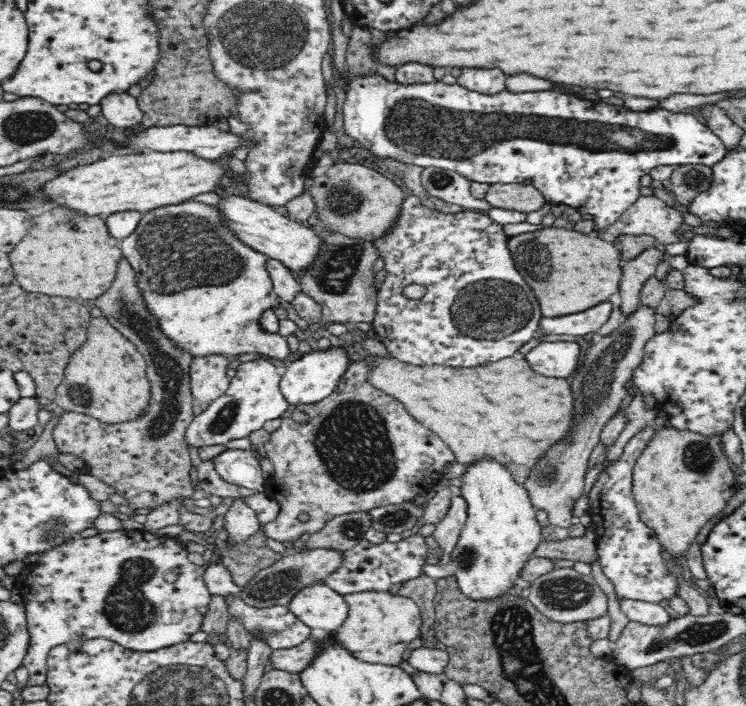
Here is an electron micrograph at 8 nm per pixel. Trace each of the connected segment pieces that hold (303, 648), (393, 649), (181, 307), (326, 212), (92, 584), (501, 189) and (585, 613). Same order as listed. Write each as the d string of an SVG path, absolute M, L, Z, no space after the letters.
M308 638L289 649L271 650L269 660L276 670L299 673L312 660L320 645L321 640Z
M395 591L389 592L358 592L343 596L348 605L348 616L334 633L334 637L354 657L369 663L382 663L398 666L404 660L404 650L410 642L421 634L421 611L410 598L400 597Z
M184 201L145 212L136 230L124 237L119 247L135 276L144 306L175 348L192 358L252 352L289 363L291 351L287 338L280 333L266 334L259 327L261 314L281 302L265 269L268 257L242 244L223 225L215 206Z
M334 163L324 175L314 177L308 194L315 202L316 218L328 231L369 241L392 226L404 200L398 185L359 163Z
M122 529L99 532L90 538L76 536L25 561L24 574L13 576L14 580L22 580L20 592L24 594L21 598L24 600L29 634L23 660L29 672L25 686L45 684L50 650L67 642L105 638L130 650L151 651L188 641L191 634L198 632L212 594L203 579L205 566L193 564L187 552L175 538L157 538L148 531Z
M520 183L489 185L483 199L494 208L518 210L518 212L525 213L540 209L546 202L533 184L521 185Z
M557 568L529 582L525 590L527 600L551 621L561 623L583 622L607 613L608 598L592 574L579 574L574 568Z

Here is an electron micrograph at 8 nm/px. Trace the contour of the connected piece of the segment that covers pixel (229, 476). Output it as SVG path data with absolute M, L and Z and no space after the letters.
M226 449L213 458L216 471L231 484L263 493L266 480L262 477L258 450Z

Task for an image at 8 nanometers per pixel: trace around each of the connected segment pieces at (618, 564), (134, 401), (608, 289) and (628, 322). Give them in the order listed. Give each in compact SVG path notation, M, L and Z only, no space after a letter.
M646 428L644 432L636 434L604 468L604 472L599 474L592 488L588 490L590 508L587 514L597 537L597 558L605 576L614 585L617 597L663 604L665 599L676 596L677 582L675 576L664 566L660 555L663 547L656 532L640 518L636 500L633 498L632 479L636 459L655 432L656 430Z
M104 315L91 316L85 331L84 342L67 358L63 381L56 387L53 401L62 410L84 413L106 423L136 418L150 394L144 357Z
M552 226L511 236L507 247L515 268L538 298L543 316L574 314L592 308L619 290L621 256L611 238L588 238L577 231Z
M640 303L637 309L627 314L626 320L621 322L616 330L595 339L586 356L577 362L569 384L574 406L572 430L568 432L568 436L554 442L554 446L538 458L538 464L534 464L528 476L519 479L529 493L533 508L546 512L552 527L565 529L574 525L573 510L584 494L590 452L601 442L601 432L606 421L620 408L622 400L630 393L627 384L644 358L644 348L648 340L655 335L655 322L655 308Z

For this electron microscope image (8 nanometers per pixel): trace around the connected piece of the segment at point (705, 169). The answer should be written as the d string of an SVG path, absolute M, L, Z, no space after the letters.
M702 164L676 167L669 178L670 193L677 204L689 206L694 198L708 190L712 175L711 167Z

